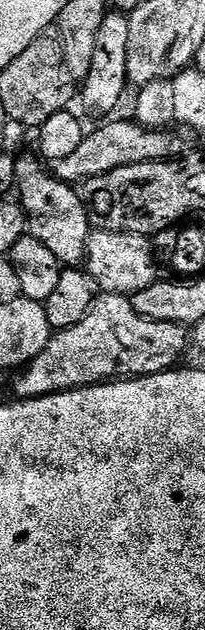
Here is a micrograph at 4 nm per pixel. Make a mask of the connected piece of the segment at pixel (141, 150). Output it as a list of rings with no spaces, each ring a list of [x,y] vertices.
[[[128,119],[128,121],[111,121],[108,125],[103,125],[100,129],[95,129],[86,134],[83,138],[83,142],[81,143],[81,147],[77,147],[77,151],[73,151],[73,155],[69,155],[66,159],[61,159],[60,161],[54,162],[53,172],[55,176],[60,177],[63,181],[68,183],[80,183],[79,181],[83,181],[83,183],[90,183],[94,177],[100,177],[101,175],[105,175],[109,171],[117,171],[117,167],[129,167],[129,163],[145,163],[146,161],[165,161],[176,155],[182,154],[184,152],[185,146],[183,146],[183,141],[178,137],[177,134],[171,133],[175,131],[168,131],[167,129],[144,129],[142,125],[139,124],[138,121],[134,119]]]

